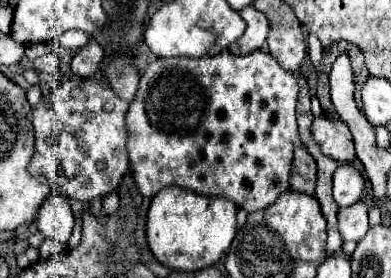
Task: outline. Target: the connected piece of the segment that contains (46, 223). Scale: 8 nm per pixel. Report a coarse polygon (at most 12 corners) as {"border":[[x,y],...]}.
{"border":[[51,194],[35,224],[45,238],[67,246],[73,212],[67,198]]}

